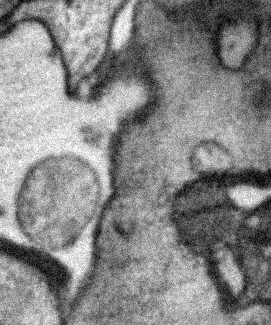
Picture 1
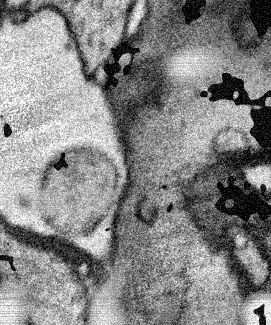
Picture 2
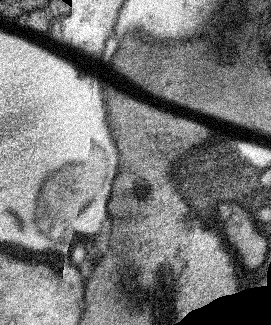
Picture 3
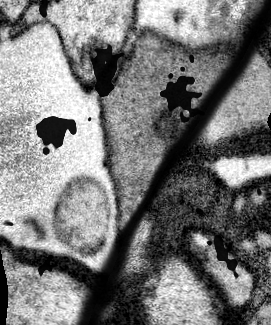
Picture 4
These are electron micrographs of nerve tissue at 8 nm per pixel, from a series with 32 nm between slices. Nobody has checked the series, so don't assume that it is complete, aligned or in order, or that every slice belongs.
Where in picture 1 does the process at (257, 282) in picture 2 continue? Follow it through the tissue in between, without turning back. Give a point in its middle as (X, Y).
(229, 272)

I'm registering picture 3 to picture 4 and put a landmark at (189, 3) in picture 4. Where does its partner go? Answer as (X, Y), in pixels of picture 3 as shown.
(165, 3)

